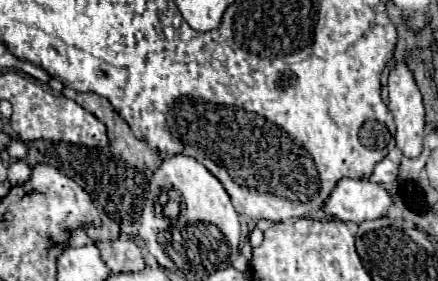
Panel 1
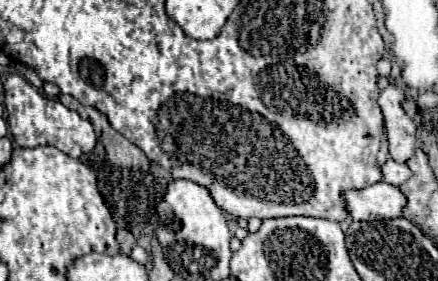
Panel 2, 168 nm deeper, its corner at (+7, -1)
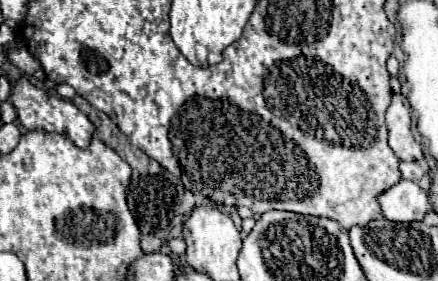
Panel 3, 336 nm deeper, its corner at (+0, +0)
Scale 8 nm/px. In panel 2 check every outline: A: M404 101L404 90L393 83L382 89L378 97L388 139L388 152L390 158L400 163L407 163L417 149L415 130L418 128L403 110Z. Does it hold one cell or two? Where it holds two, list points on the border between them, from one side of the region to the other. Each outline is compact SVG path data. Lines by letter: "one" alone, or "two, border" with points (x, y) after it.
A: one

